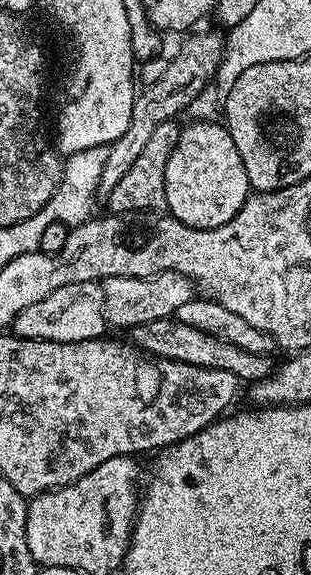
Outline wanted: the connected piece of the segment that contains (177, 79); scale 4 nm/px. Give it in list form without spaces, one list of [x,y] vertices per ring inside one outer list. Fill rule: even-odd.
[[[205,30],[202,34],[190,33],[185,43],[177,50],[177,55],[165,66],[165,71],[133,99],[131,108],[131,124],[127,124],[127,132],[119,136],[107,152],[107,164],[103,164],[103,176],[101,177],[102,195],[109,195],[111,188],[123,180],[123,172],[131,169],[131,164],[142,154],[147,140],[151,140],[155,128],[164,122],[172,122],[178,116],[177,113],[188,111],[191,100],[199,96],[214,81],[214,74],[219,68],[221,57],[224,54],[225,39],[221,34],[217,35],[213,30]]]

